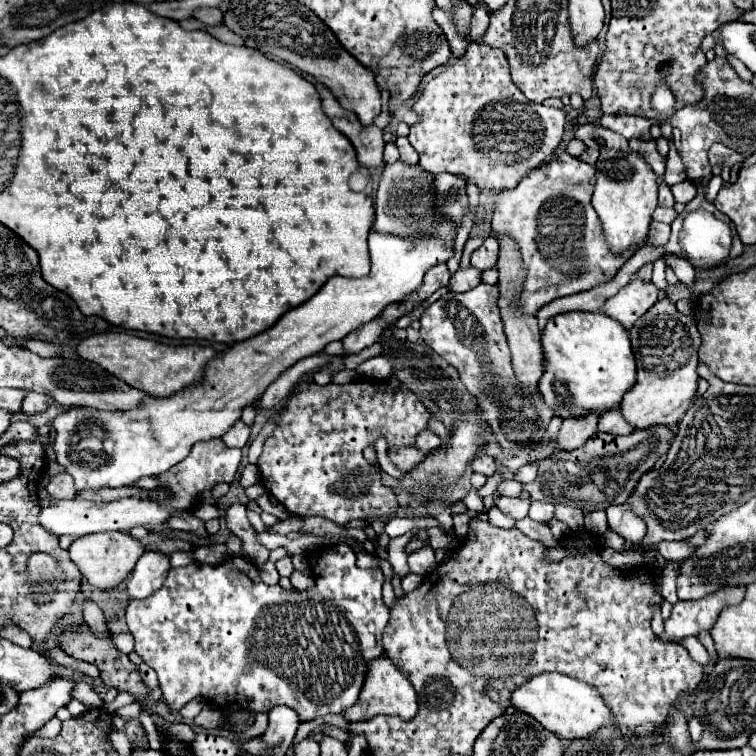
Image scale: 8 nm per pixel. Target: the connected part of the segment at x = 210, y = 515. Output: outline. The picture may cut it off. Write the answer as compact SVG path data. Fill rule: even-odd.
M202 503L201 506L198 506L193 514L203 522L220 517L217 507L207 503Z

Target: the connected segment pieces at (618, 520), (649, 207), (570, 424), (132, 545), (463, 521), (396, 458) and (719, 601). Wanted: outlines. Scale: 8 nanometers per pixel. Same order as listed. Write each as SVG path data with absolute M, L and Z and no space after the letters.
M626 504L622 506L610 506L606 510L608 514L608 526L612 532L620 534L626 540L626 546L640 546L646 536L646 524L638 516L632 516L630 508Z
M602 150L596 162L592 206L602 222L608 248L620 254L634 246L634 242L642 242L642 238L648 238L648 224L652 220L652 212L658 206L658 176L638 152L624 154L616 150Z
M590 414L584 420L564 420L562 428L558 432L558 450L572 452L580 448L590 436L596 434L596 424L598 424L598 414Z
M102 532L102 534L86 534L76 538L70 548L70 560L78 566L82 576L96 588L116 588L132 570L138 558L146 552L144 544L136 540L132 534L124 532Z
M467 510L464 514L455 514L453 516L454 535L458 538L466 538L469 521L477 515L476 512Z
M402 446L402 448L390 448L390 450L388 450L388 458L392 460L392 464L394 464L398 470L406 472L406 470L410 470L414 464L418 464L420 460L424 460L424 454L422 454L418 448L414 448L414 446Z
M744 586L722 588L706 598L692 600L692 602L678 600L672 606L670 618L664 620L664 632L658 638L662 642L682 642L688 636L710 632L722 608L738 606L742 598L744 598Z

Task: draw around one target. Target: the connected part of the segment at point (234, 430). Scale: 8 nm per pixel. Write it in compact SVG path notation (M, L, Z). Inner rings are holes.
M238 420L238 422L222 436L222 440L226 440L224 444L228 444L228 446L238 446L238 448L242 448L242 446L246 446L248 436L250 436L250 426L244 424L242 420Z

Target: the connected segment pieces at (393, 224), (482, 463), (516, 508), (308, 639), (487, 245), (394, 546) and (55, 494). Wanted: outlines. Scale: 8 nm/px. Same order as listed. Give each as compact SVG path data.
M400 160L394 164L386 164L378 194L376 194L376 222L374 228L378 232L386 234L398 234L398 236L414 236L422 230L428 230L430 226L436 226L440 220L432 212L432 174L424 172L418 164L406 166Z
M478 454L478 456L472 460L472 470L490 476L490 474L496 470L496 460L490 458L490 456L486 456L486 454Z
M500 496L500 498L496 500L496 506L498 506L504 514L508 514L508 516L512 516L512 518L520 520L520 518L528 516L528 506L530 506L530 500Z
M340 542L340 544L336 544L336 546L330 546L330 548L326 548L326 550L320 550L320 552L312 552L312 554L308 554L308 562L310 562L310 568L312 568L312 574L316 576L316 586L314 588L310 588L310 590L306 590L306 592L298 592L298 590L284 590L284 588L280 588L280 586L268 586L268 584L264 584L262 582L262 578L260 578L260 572L258 572L258 568L250 562L250 560L246 560L246 558L242 558L242 556L232 556L232 558L228 558L226 562L222 562L222 564L218 564L218 566L212 566L212 564L202 564L202 562L192 562L192 564L188 564L188 566L184 566L184 568L170 568L170 572L168 572L168 576L166 576L166 580L164 580L164 586L158 590L158 592L154 592L152 596L148 596L148 598L144 598L144 600L130 600L127 608L126 608L126 624L128 625L129 632L134 636L134 652L150 666L150 668L154 668L156 670L156 674L158 674L158 680L160 680L160 688L162 688L162 698L164 698L164 702L170 706L170 708L174 708L174 710L180 710L184 704L188 704L192 698L202 698L202 700L208 700L208 702L212 702L214 706L220 706L222 710L224 710L224 706L222 706L222 702L224 702L224 696L228 698L228 700L234 700L234 702L244 702L244 704L240 704L246 712L250 712L250 714L256 714L256 712L268 712L272 706L276 706L276 704L288 704L290 708L294 708L296 712L298 712L298 716L300 716L300 720L302 722L306 722L306 720L314 720L314 718L318 718L318 716L326 716L326 714L334 714L334 712L338 712L338 714L342 714L346 708L350 708L350 706L354 706L356 704L356 700L358 700L358 694L360 694L360 690L362 690L362 686L364 686L364 678L366 678L366 672L368 672L368 664L372 662L372 660L376 660L378 656L382 656L384 654L384 650L382 650L382 632L384 632L384 628L386 628L386 624L388 624L388 616L390 616L390 612L388 612L388 606L384 604L384 600L382 600L382 582L384 582L384 574L382 574L382 570L376 566L376 568L370 568L370 570L364 570L364 568L360 568L358 564L356 564L356 554L352 552L352 548L348 546L348 544L344 544L344 542Z
M494 236L486 238L484 244L472 254L472 266L478 268L478 270L488 270L488 268L494 268L496 262L498 262L498 240Z
M406 532L404 536L398 536L398 538L390 540L390 544L388 544L388 562L392 564L394 572L400 578L404 578L408 574L408 564L406 564L408 554L404 552L404 546L408 544L410 538L412 538L412 532Z
M60 472L60 474L50 474L50 482L46 486L48 494L52 496L52 504L64 498L74 498L76 490L74 490L74 480L68 472Z

